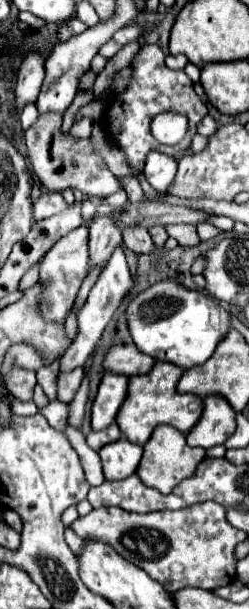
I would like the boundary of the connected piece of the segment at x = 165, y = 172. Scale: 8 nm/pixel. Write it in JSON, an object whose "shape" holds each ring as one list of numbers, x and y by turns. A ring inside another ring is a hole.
{"shape":[[151,151,147,155,147,161,145,161,145,179,151,183,153,189,157,191,167,191,175,173,177,173,177,159,175,157,167,157,165,153,155,153]]}

